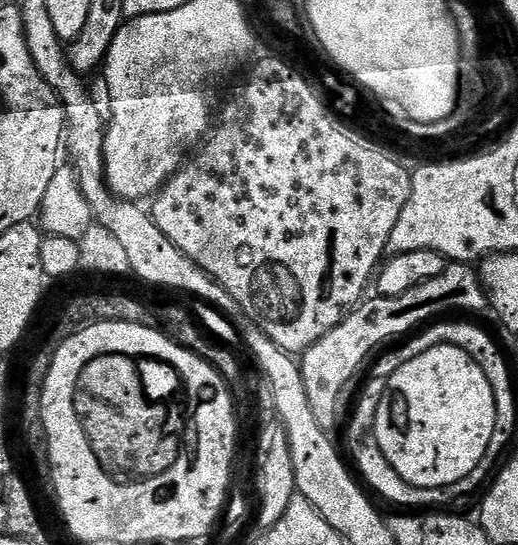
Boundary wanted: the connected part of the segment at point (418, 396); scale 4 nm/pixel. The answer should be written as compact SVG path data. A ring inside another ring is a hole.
M438 343L438 345L431 346L430 349L423 350L422 353L415 354L410 361L403 362L390 377L387 377L385 393L379 403L379 411L377 412L373 430L375 431L375 439L383 451L383 455L387 455L387 463L391 463L391 467L395 467L395 471L399 471L401 478L420 489L442 489L443 487L454 485L463 479L467 479L477 470L479 463L483 459L483 455L487 455L487 447L495 435L496 414L495 395L493 394L491 383L483 371L483 367L479 363L475 363L475 359L471 359L471 355L467 355L467 351L463 351L454 345Z

